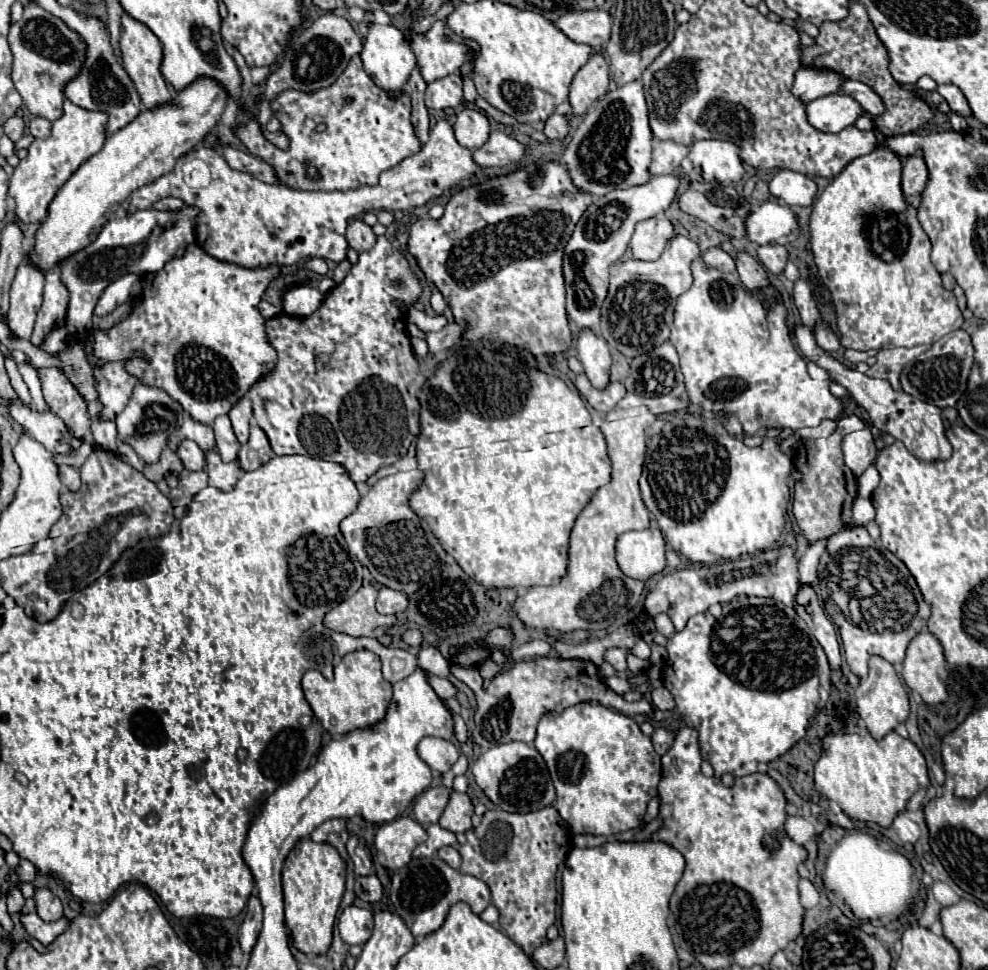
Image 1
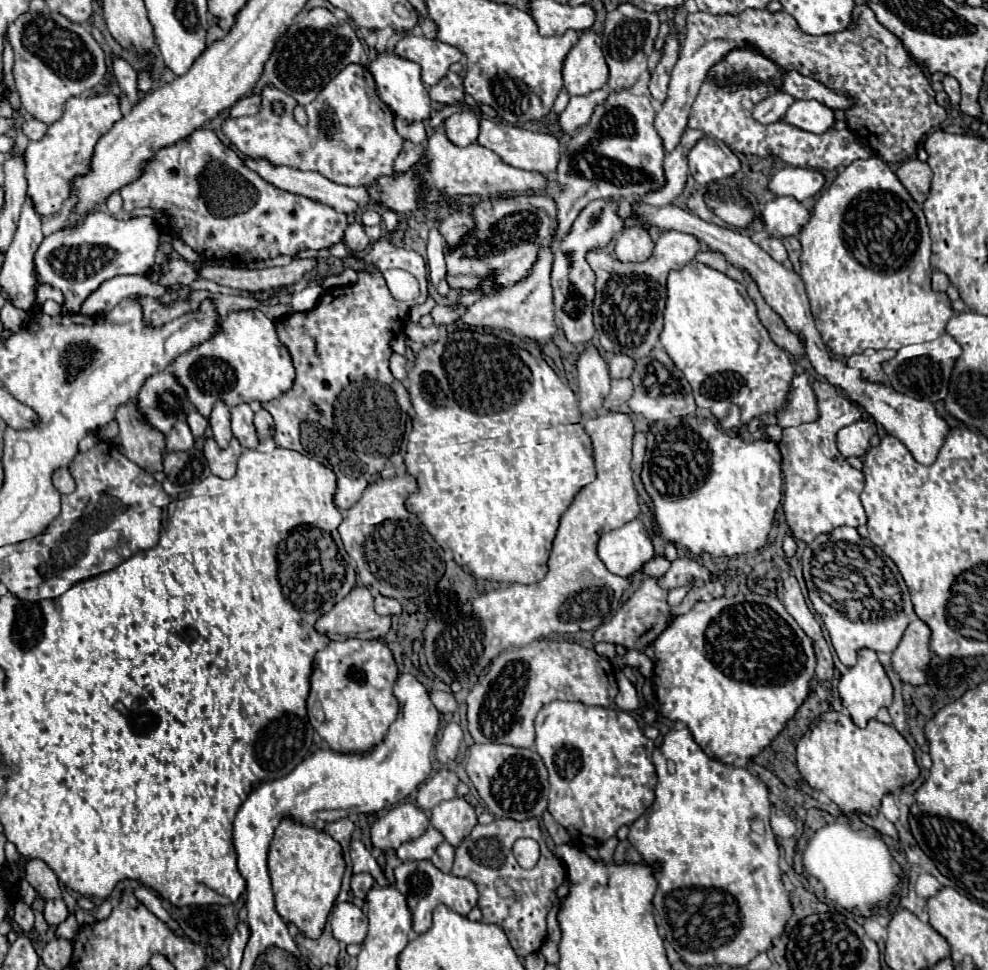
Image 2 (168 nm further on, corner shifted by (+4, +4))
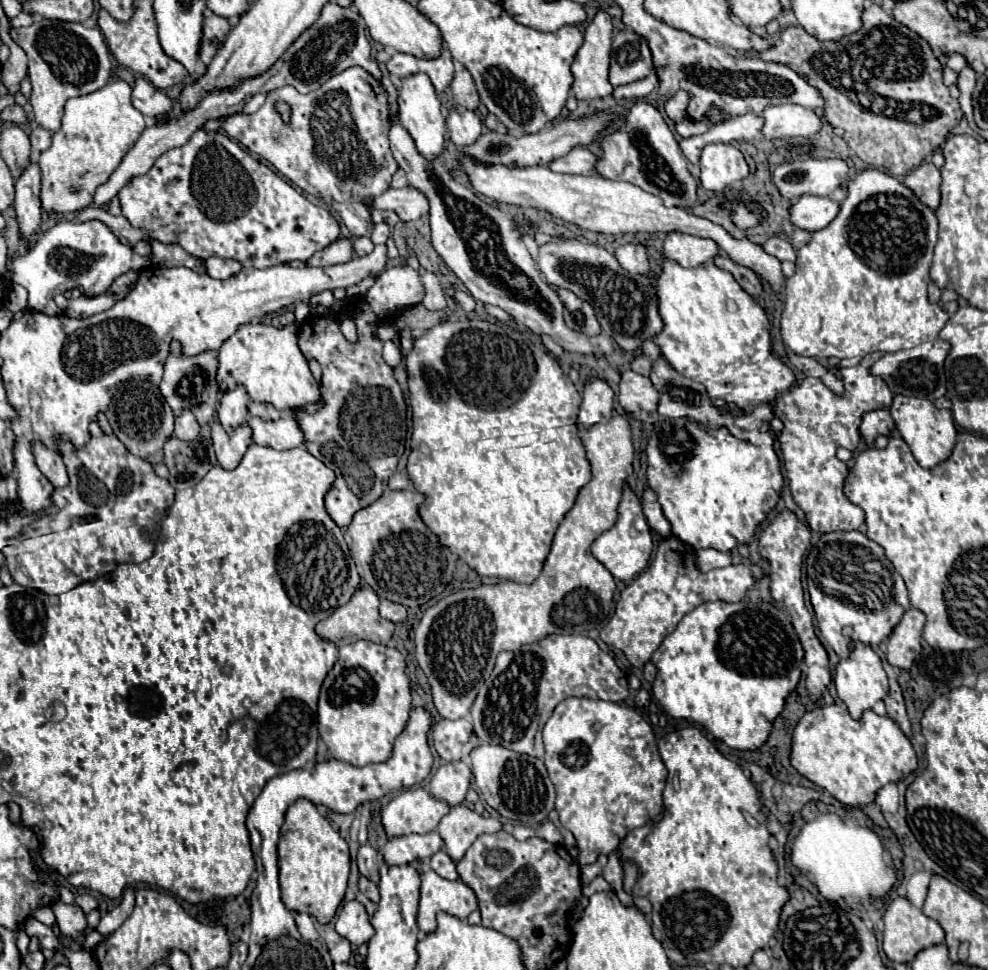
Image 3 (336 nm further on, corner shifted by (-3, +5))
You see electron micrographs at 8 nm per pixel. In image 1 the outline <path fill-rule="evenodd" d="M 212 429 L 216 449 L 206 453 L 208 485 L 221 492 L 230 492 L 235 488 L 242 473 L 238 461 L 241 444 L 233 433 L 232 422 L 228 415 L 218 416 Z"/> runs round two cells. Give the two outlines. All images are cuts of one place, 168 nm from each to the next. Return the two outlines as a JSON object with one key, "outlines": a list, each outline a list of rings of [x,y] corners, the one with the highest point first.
{"outlines":[[[[228,415],[218,416],[212,425],[212,429],[216,440],[216,450],[221,460],[226,463],[238,461],[241,444],[233,433],[232,422]]],[[[214,449],[206,453],[206,472],[209,486],[221,492],[230,492],[235,488],[242,470],[239,461],[223,462],[218,451]]]]}

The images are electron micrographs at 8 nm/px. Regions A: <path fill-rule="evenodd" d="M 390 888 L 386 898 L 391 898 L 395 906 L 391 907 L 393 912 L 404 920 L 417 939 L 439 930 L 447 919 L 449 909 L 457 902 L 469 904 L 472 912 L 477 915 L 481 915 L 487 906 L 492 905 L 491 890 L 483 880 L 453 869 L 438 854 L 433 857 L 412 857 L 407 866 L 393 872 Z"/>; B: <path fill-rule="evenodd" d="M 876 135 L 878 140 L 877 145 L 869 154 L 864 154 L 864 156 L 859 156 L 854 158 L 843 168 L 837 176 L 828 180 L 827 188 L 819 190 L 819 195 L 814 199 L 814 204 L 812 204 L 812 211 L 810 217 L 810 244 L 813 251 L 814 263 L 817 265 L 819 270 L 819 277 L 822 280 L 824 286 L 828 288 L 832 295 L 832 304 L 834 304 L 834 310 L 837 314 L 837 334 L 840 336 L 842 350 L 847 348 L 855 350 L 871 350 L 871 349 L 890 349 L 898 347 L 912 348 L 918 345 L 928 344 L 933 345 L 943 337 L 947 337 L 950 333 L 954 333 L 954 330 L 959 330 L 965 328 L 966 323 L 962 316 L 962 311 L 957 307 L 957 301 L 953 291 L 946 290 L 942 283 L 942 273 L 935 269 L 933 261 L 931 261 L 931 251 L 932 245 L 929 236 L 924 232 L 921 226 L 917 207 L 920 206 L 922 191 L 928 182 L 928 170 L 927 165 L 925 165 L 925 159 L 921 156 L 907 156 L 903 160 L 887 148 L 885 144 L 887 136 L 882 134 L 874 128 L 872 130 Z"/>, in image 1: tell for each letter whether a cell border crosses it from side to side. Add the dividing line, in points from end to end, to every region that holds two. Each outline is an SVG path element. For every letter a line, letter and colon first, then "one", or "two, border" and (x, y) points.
A: one
B: two, border (903, 160), (901, 162), (900, 190), (902, 197), (915, 208)

